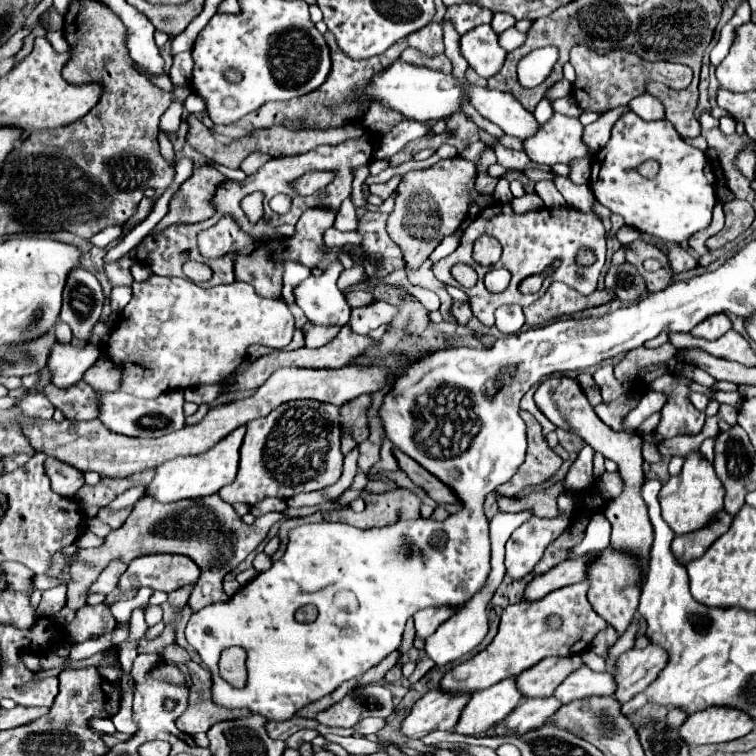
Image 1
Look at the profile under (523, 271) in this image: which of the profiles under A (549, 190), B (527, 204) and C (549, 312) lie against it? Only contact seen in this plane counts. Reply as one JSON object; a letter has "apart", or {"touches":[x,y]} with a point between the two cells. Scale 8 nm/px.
{"A":{"touches":[555,207]},"B":{"touches":[524,212]},"C":{"touches":[565,284]}}

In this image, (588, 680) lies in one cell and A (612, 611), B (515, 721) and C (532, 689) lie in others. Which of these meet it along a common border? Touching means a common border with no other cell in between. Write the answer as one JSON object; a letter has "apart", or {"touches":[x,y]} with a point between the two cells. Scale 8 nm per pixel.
{"A":"apart","B":{"touches":[558,699]},"C":{"touches":[565,678]}}

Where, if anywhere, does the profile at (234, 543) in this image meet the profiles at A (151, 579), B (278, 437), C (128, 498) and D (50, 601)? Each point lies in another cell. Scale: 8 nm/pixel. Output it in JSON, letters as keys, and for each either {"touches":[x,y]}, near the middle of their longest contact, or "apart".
{"A":{"touches":[169,553]},"B":{"touches":[223,499]},"C":{"touches":[138,498]},"D":{"touches":[66,595]}}

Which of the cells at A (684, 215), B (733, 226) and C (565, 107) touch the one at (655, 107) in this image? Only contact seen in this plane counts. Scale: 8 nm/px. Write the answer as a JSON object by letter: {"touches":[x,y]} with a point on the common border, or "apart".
{"A":{"touches":[642,118]},"B":"apart","C":"apart"}

